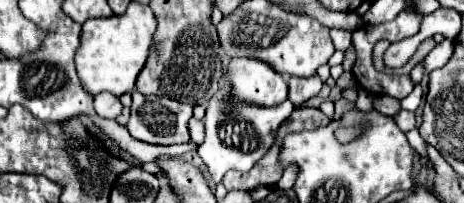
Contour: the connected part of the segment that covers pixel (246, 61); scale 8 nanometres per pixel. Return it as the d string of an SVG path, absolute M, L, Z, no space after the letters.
M242 57L230 61L230 87L234 97L256 105L276 105L288 99L284 77L262 59Z

